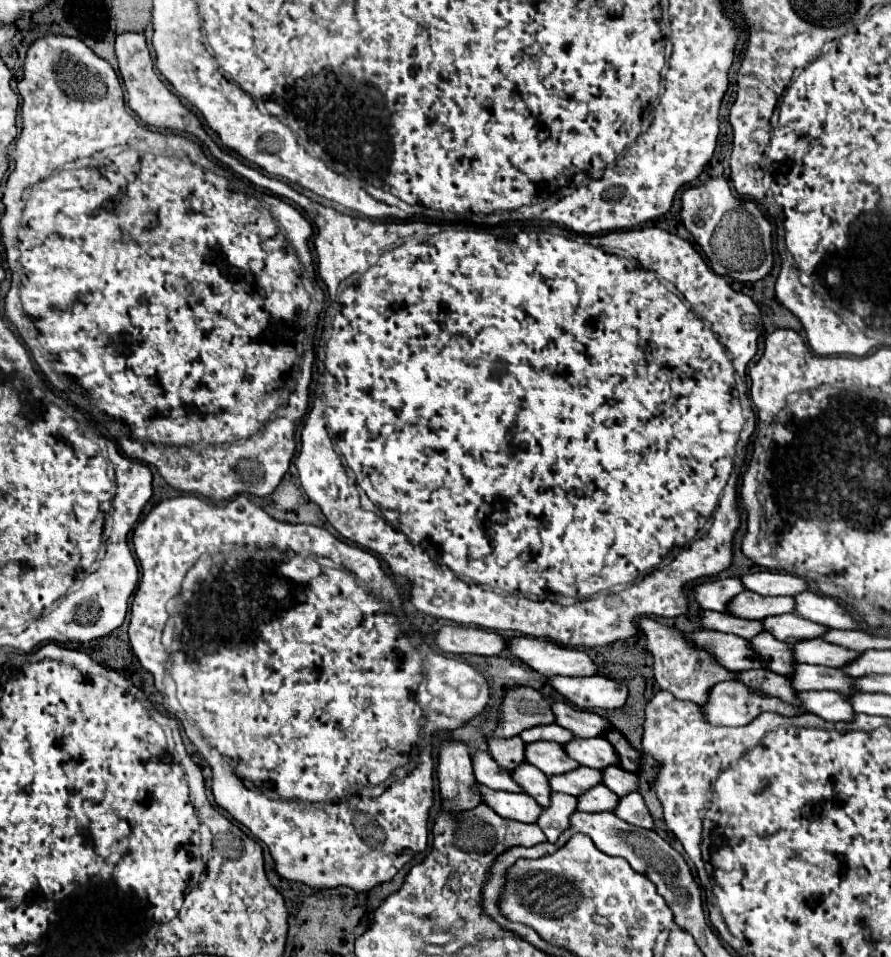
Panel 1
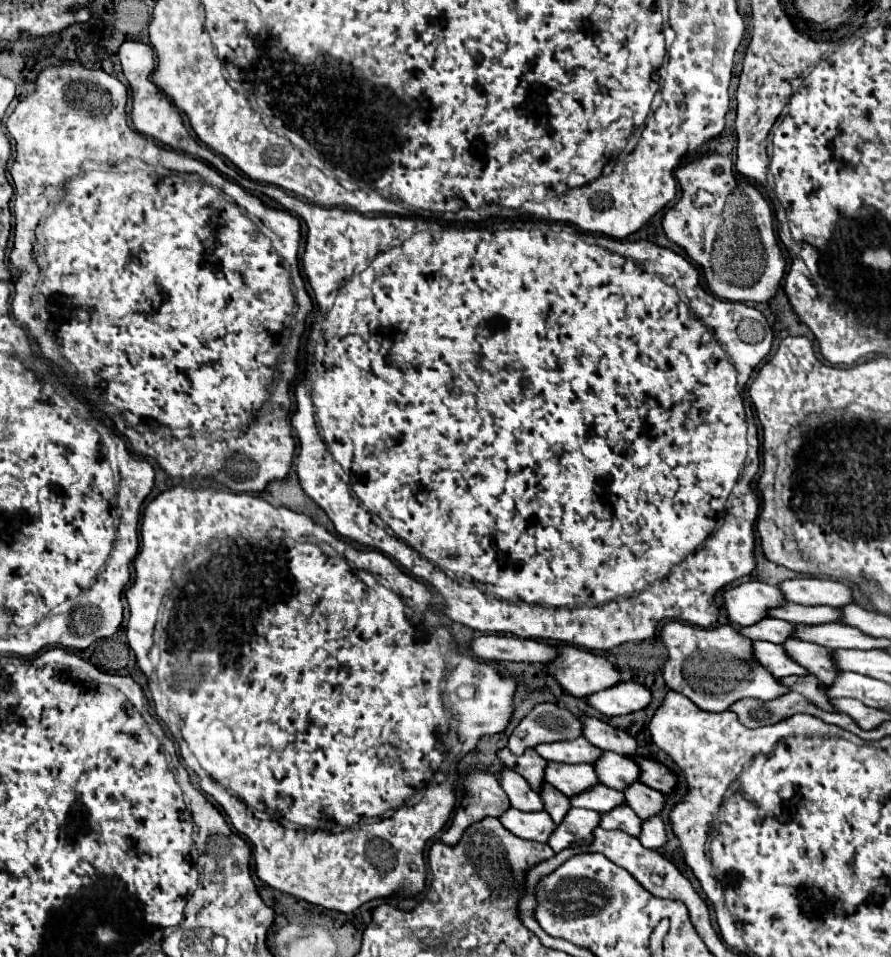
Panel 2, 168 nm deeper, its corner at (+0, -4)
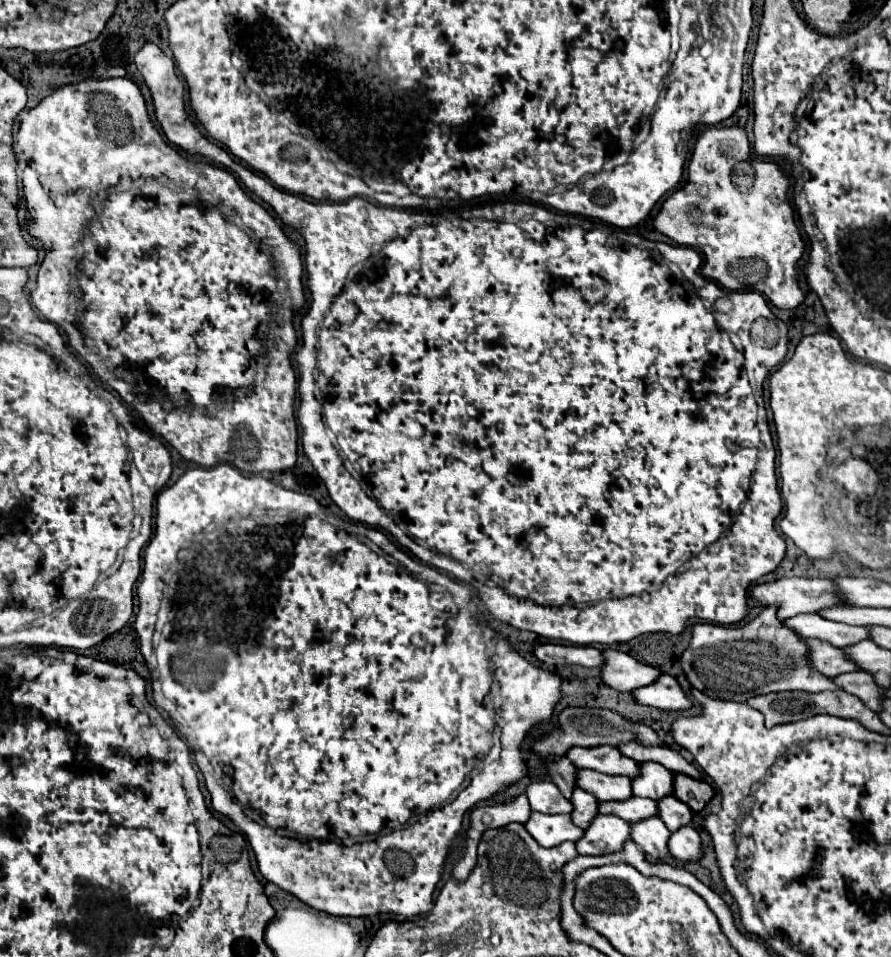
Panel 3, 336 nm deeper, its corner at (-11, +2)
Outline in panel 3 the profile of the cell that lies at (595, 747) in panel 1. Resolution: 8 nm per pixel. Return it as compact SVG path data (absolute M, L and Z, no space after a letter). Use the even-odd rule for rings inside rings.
M643 763L643 775L633 779L633 795L659 801L673 795L673 771L657 763Z

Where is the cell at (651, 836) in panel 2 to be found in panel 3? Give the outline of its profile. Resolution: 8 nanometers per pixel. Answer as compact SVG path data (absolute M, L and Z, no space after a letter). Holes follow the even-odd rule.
M681 827L669 839L669 851L679 861L699 861L703 857L701 835L693 827Z

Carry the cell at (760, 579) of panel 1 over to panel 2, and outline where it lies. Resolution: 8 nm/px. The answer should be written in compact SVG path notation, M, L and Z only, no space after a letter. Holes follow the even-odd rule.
M796 577L778 585L786 601L800 605L830 605L842 607L852 603L852 591L848 585L820 577Z

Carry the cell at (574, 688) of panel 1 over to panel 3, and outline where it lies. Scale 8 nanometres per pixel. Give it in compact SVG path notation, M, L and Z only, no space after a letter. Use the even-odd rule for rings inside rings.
M661 675L657 683L641 687L639 691L633 691L633 697L641 705L649 705L657 709L673 709L673 711L691 709L691 701L679 687L677 679L671 675Z

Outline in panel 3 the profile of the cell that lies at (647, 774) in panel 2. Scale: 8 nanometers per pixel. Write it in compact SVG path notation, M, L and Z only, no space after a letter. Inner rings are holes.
M675 775L675 797L691 807L691 811L699 813L715 795L713 787L705 781L691 779L687 775Z

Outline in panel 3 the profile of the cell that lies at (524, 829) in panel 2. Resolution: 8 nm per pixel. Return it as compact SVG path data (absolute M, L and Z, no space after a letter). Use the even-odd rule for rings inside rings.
M535 811L525 823L525 829L541 847L557 847L565 841L579 841L585 833L583 829L575 827L569 815L543 815Z

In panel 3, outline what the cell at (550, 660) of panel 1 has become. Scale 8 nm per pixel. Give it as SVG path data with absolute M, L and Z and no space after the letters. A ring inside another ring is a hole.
M603 651L605 655L605 665L601 667L601 677L603 683L617 691L635 691L639 687L651 685L659 679L661 671L657 667L645 665L631 655L623 651Z

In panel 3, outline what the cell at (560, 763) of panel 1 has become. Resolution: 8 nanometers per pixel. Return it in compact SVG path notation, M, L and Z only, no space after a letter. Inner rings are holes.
M577 771L577 785L593 793L599 801L625 801L631 797L631 779L621 775L603 775L599 771Z

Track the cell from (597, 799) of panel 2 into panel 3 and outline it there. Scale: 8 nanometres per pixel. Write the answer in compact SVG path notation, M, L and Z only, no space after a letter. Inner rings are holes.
M631 797L623 803L599 803L603 815L617 815L627 823L639 823L649 817L657 817L657 803L651 799Z

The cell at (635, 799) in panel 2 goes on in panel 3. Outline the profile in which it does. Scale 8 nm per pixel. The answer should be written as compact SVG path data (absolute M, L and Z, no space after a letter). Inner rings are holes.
M677 797L661 799L657 805L659 805L659 817L671 833L689 825L693 819L693 811L685 803L681 803Z

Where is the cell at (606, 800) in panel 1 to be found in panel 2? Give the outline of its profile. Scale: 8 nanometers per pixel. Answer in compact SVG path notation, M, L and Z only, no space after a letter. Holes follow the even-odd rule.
M618 805L614 809L610 809L608 813L600 815L600 827L614 831L626 831L632 837L636 837L636 833L640 833L640 817L636 817L636 813L632 813L632 809L628 809L628 805Z

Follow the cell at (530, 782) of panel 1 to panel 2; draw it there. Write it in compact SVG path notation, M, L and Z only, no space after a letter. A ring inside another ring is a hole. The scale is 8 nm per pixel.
M542 783L540 797L544 801L544 809L550 813L550 817L558 825L564 819L564 813L570 809L568 797L564 797L564 793L560 793L558 789L552 789L550 783Z

